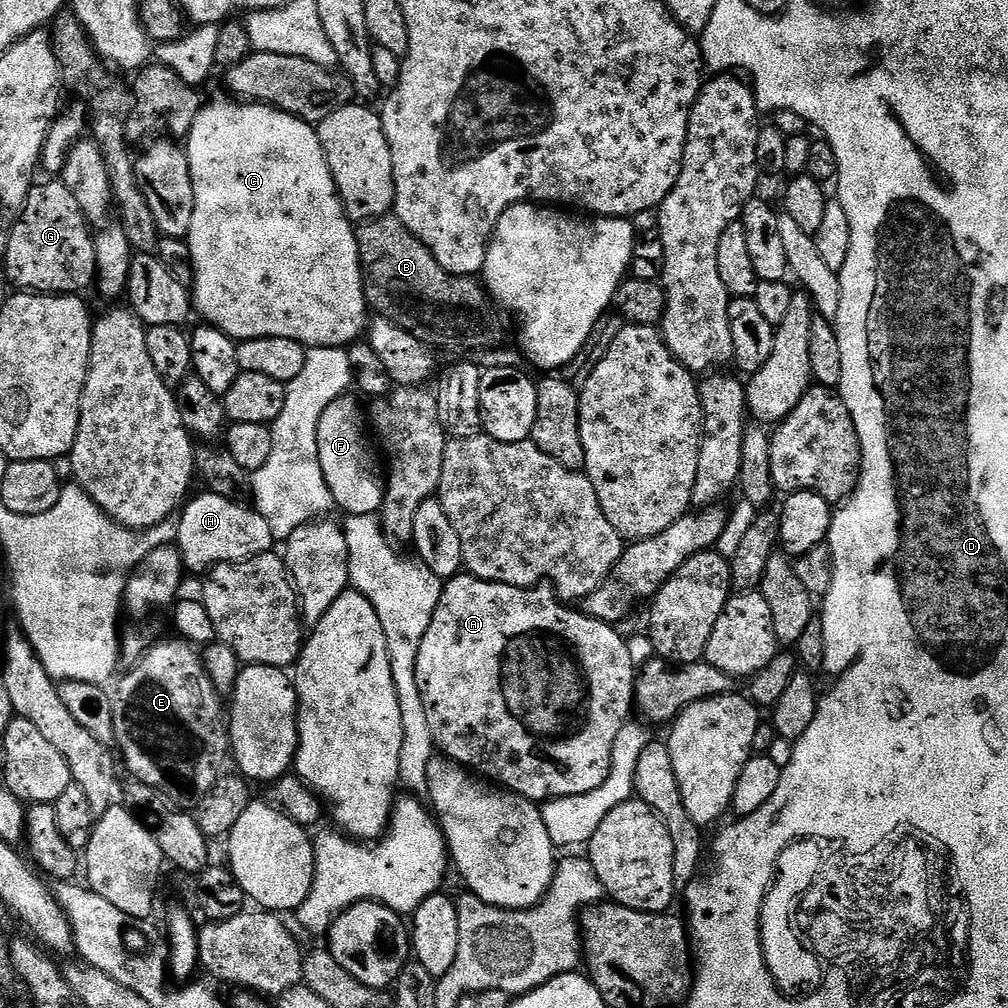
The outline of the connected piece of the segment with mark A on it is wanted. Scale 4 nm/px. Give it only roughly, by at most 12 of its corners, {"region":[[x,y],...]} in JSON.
{"region":[[461,574],[418,646],[437,749],[598,790],[638,668],[613,625]]}

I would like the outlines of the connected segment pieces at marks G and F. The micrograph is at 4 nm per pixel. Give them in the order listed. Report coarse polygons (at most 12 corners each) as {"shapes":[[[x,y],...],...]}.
{"shapes":[[[59,179],[37,183],[2,272],[21,292],[84,294],[96,241]],[[345,394],[318,418],[318,462],[333,505],[375,516],[381,469],[365,409]]]}

